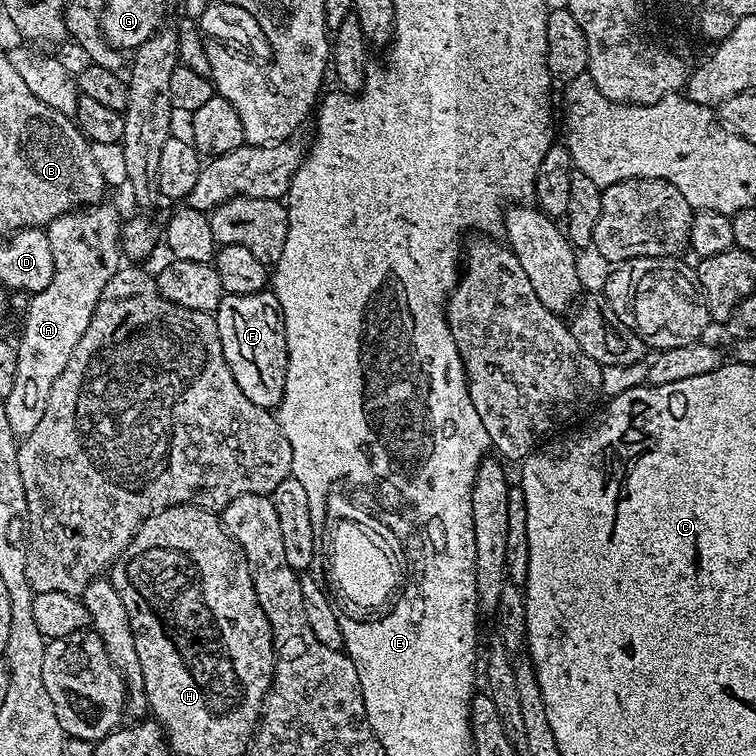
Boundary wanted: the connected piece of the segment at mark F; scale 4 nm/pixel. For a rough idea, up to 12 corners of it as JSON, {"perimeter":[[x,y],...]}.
{"perimeter":[[271,290],[226,294],[222,354],[254,406],[279,409],[288,351]]}

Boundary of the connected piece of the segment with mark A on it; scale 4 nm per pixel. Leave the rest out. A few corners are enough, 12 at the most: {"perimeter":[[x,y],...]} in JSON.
{"perimeter":[[108,202],[46,225],[54,278],[31,293],[2,400],[34,434],[122,267]]}

